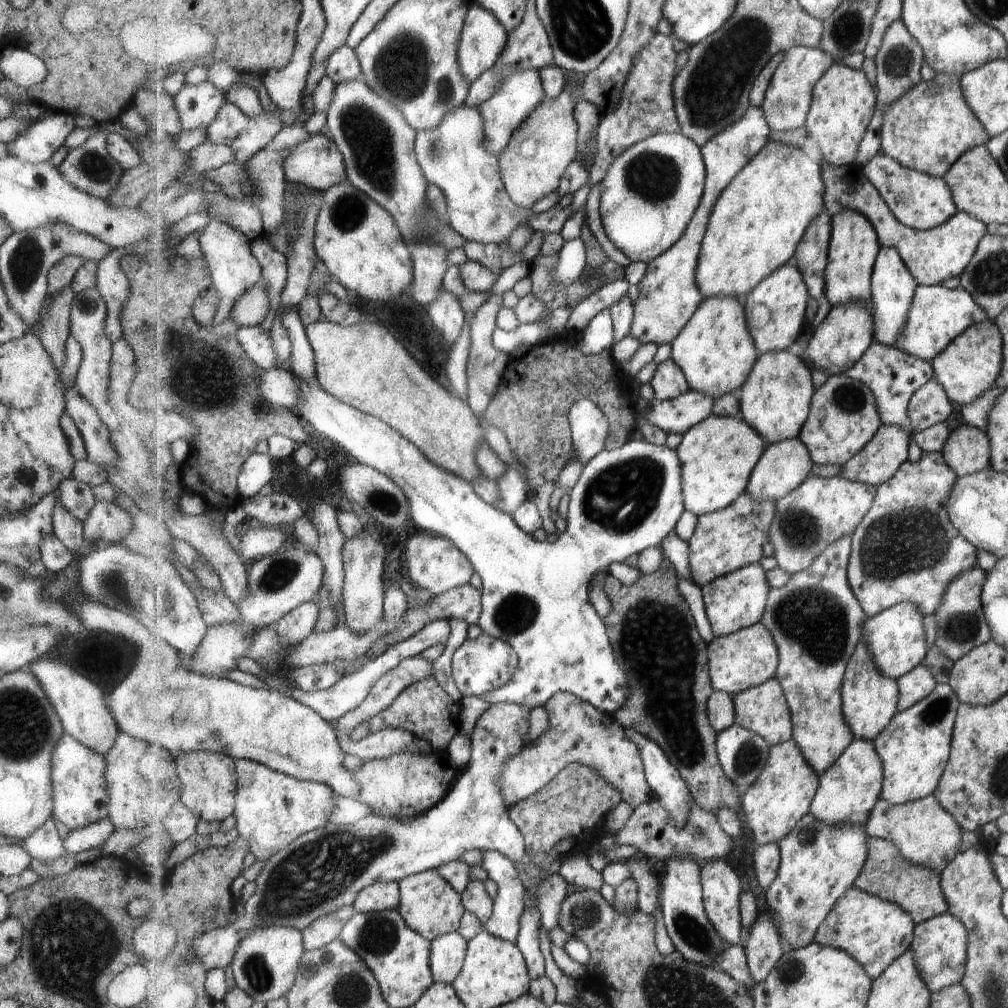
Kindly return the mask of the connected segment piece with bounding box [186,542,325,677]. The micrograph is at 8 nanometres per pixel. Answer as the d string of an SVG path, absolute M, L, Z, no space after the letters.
M295 542L287 545L281 552L260 558L250 563L250 595L237 606L241 609L242 618L237 623L221 623L216 627L209 627L206 640L201 645L200 652L193 659L186 659L188 666L195 673L214 677L225 677L230 670L237 669L239 657L247 657L252 645L252 636L265 627L275 626L290 610L309 601L318 600L319 591L322 589L325 576L323 561L315 550L299 545Z

